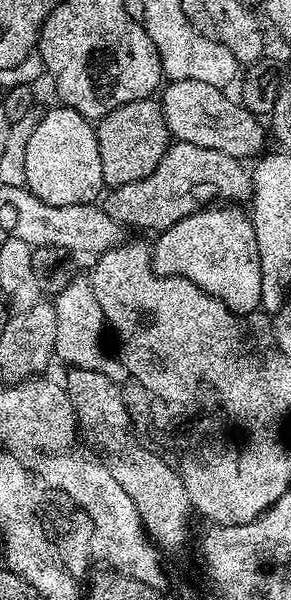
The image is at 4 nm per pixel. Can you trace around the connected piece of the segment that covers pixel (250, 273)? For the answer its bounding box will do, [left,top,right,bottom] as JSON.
[151,206,261,314]

